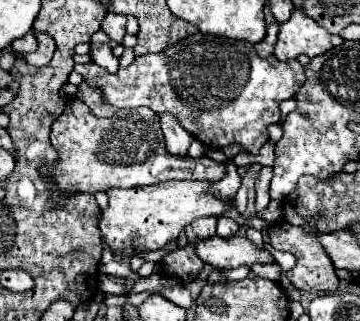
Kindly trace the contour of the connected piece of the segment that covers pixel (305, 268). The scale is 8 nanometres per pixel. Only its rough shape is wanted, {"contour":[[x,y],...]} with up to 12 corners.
{"contour":[[314,223],[272,225],[270,245],[296,255],[296,289],[334,293],[336,267]]}

